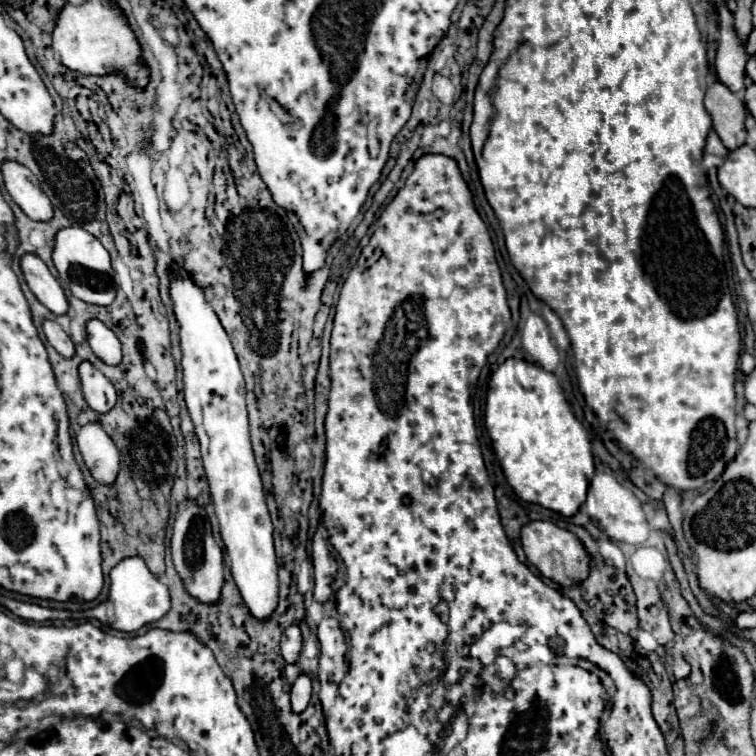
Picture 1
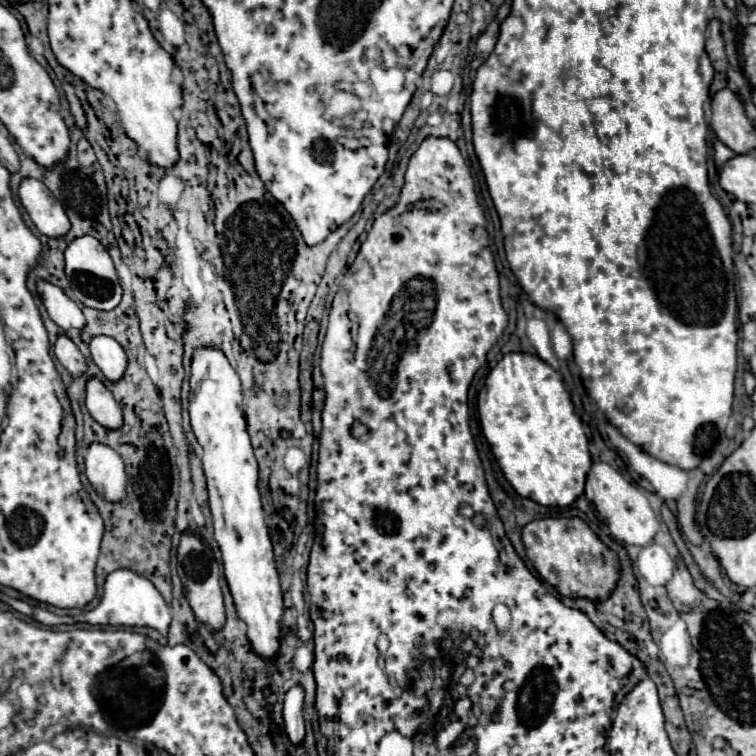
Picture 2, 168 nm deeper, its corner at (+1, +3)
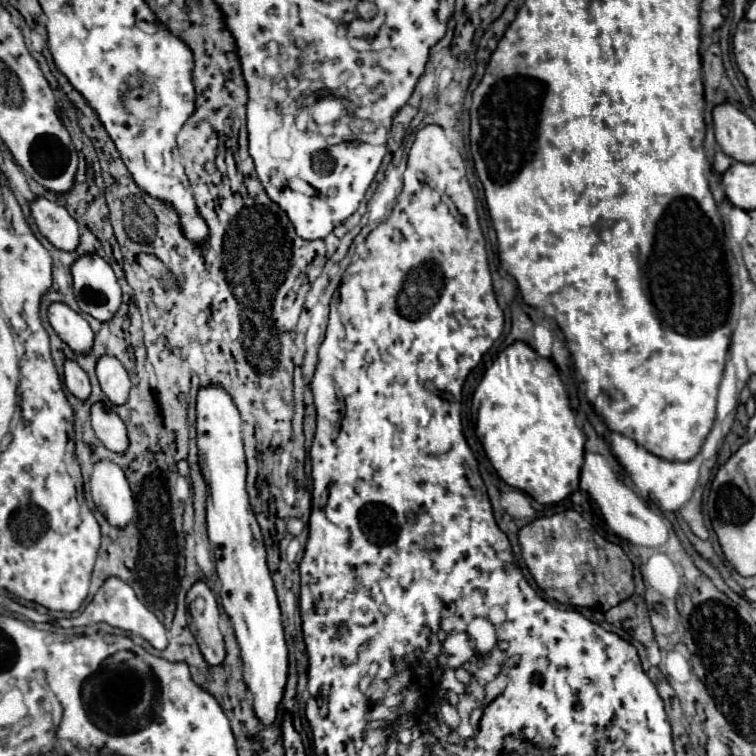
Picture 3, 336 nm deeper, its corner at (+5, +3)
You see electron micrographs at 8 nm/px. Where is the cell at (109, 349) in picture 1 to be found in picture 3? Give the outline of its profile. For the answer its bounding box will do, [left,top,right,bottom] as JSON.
[96,356,130,406]

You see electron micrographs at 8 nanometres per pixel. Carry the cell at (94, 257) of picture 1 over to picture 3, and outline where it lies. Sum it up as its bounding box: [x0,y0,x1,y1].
[72,254,122,322]

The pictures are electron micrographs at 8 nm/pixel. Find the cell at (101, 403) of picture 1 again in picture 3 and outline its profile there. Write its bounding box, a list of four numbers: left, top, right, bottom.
[92,404,128,454]

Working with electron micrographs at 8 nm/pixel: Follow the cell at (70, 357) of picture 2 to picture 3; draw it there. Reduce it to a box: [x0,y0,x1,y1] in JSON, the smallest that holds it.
[64,360,90,402]

